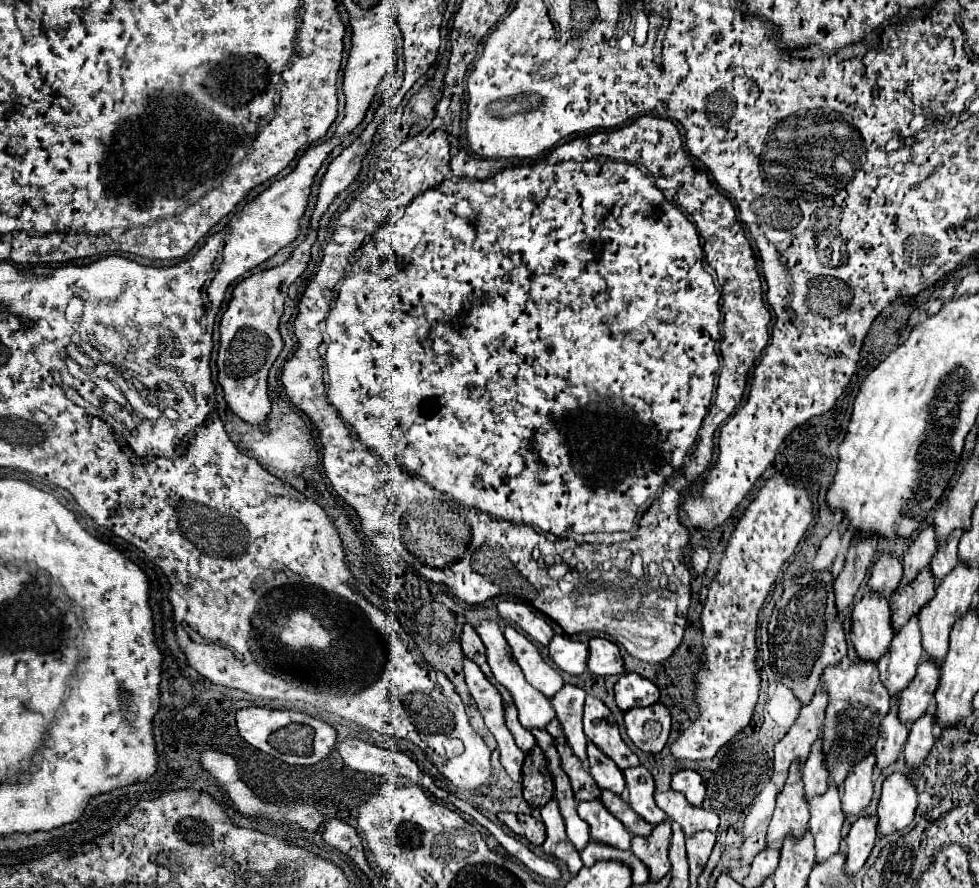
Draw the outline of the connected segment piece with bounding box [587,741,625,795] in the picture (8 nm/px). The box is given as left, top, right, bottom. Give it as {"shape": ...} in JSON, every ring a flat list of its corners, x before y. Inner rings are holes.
{"shape":[[587,743,587,759,589,759,589,773,593,775,595,783,601,789,609,789,617,795,623,793,625,789,625,777,623,771,605,755,601,753,595,743]]}

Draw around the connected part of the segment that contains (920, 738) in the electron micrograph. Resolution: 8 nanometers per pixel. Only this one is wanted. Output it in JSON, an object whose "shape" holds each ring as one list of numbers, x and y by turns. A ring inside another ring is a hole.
{"shape":[[927,711,923,717,919,717,919,721,911,725,909,739,903,751,907,765,917,767,927,757,933,743,935,743,935,713]]}

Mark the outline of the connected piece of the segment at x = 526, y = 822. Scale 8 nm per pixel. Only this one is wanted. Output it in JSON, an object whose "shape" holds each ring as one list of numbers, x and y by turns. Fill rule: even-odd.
{"shape":[[499,813,497,819,505,823,513,833,525,837,533,845,543,845,545,841,545,825,531,817,531,815,519,815,519,813]]}

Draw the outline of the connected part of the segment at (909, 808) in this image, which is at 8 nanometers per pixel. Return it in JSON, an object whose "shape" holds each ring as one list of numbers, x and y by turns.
{"shape":[[893,773,883,781,883,793,877,807,881,835,903,831,913,821,917,809,917,789,907,775]]}

